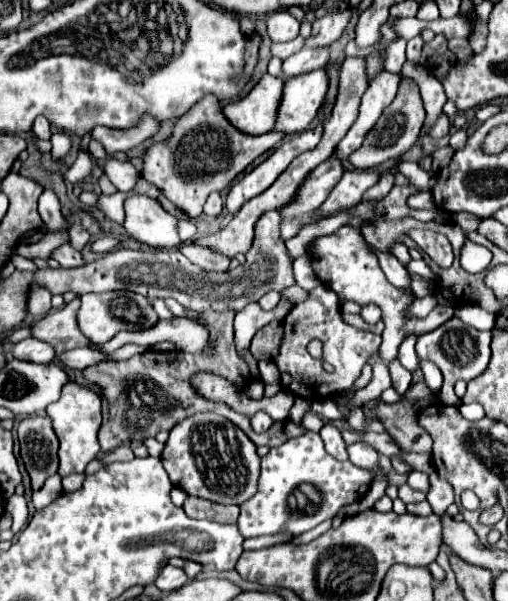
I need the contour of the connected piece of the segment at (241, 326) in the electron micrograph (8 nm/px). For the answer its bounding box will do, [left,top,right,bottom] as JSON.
[234,301,292,351]

